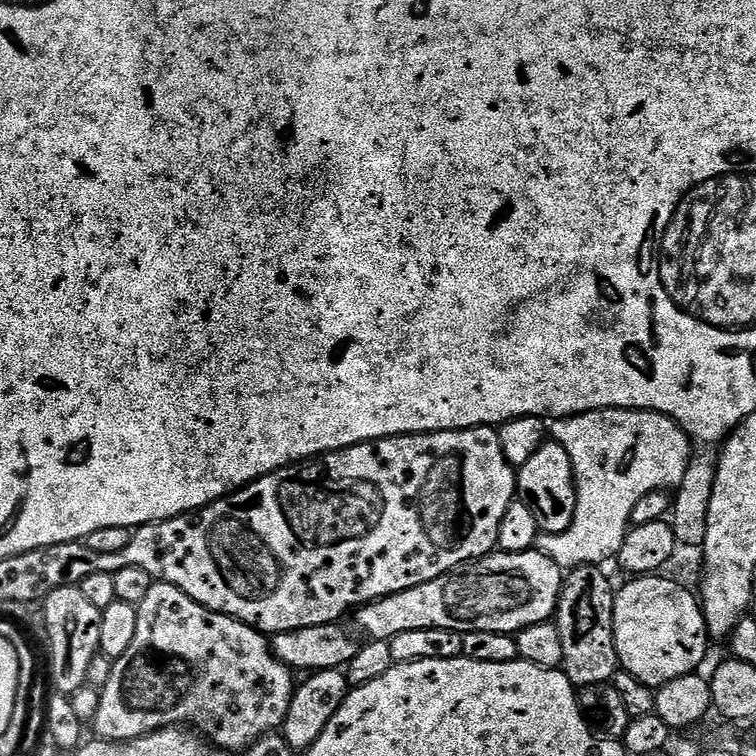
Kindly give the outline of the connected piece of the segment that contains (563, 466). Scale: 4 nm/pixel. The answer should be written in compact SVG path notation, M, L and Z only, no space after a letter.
M546 442L530 457L530 462L519 465L516 474L518 499L530 506L534 522L538 522L541 533L558 534L564 532L570 522L574 522L576 509L576 476L572 472L570 454L561 444Z

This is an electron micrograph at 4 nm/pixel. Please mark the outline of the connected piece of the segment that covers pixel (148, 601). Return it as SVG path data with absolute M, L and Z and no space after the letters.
M153 583L150 594L146 594L146 598L142 598L136 613L138 614L138 626L134 633L134 642L130 642L130 647L127 648L126 654L122 654L122 658L115 660L110 674L110 682L106 682L106 686L100 689L98 714L94 721L95 735L99 739L113 742L137 740L150 735L151 732L159 731L160 728L187 726L199 733L203 739L215 744L216 747L223 748L225 753L232 754L232 752L236 752L236 754L240 754L255 740L260 740L266 735L283 729L284 719L290 710L290 702L294 691L294 680L292 684L294 672L293 669L285 666L274 655L270 647L269 637L265 633L259 632L257 628L251 628L248 624L243 624L241 620L235 620L232 616L210 611L206 606L194 602L194 598L190 598L185 592L178 590L178 586L173 584Z

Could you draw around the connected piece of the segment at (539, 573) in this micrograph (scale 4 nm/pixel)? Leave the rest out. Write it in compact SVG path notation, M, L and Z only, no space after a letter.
M535 550L526 552L493 551L481 560L461 566L444 576L434 578L422 586L402 590L393 596L366 604L355 613L356 624L365 632L368 640L393 640L406 630L426 630L427 628L445 628L451 632L507 632L515 634L526 626L549 623L555 617L556 607L560 601L560 590L564 587L565 573L546 554Z

